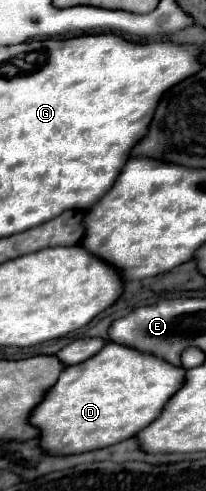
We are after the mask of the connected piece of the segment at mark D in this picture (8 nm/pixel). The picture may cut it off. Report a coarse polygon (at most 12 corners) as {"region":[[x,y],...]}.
{"region":[[107,343],[33,411],[41,449],[133,437],[185,369]]}

